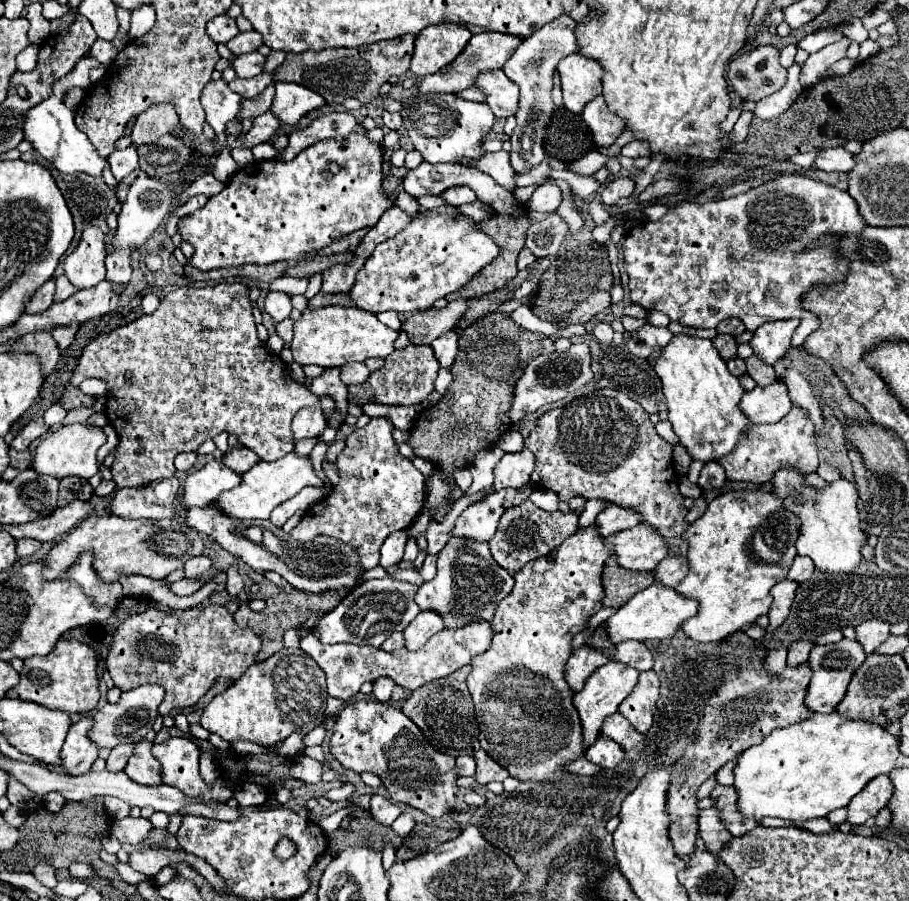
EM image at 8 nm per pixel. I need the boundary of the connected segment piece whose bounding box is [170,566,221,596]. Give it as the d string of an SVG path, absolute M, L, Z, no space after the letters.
M212 566L207 574L195 578L184 578L174 582L170 584L170 589L178 596L189 596L203 588L205 584L209 584L211 578L213 578L215 574L219 574L219 572L221 572L221 570L217 570L217 568Z

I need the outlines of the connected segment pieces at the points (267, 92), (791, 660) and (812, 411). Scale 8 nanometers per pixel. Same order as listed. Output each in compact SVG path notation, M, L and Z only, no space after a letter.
M267 86L259 96L255 98L243 98L241 100L241 110L239 110L237 119L243 120L243 118L257 118L261 114L265 114L273 102L273 96L275 96L275 86Z
M797 640L795 644L791 644L791 646L789 646L789 658L787 658L787 666L797 668L799 664L803 664L803 662L809 658L811 648L813 648L813 644L811 644L811 642L805 642L805 640Z
M793 368L787 370L787 380L785 380L787 388L789 388L789 396L795 404L799 404L801 408L809 410L809 416L813 420L813 424L817 428L823 428L823 418L821 418L821 408L813 396L813 390L809 386L809 382Z

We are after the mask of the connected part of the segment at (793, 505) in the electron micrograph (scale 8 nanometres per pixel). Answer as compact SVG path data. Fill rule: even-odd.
M787 466L785 470L777 470L771 478L773 494L783 502L785 510L793 512L799 520L799 538L795 542L799 556L809 556L813 564L829 574L847 574L861 562L861 546L867 542L867 536L859 526L857 512L857 488L855 484L839 478L823 488L813 488L803 482L803 472Z

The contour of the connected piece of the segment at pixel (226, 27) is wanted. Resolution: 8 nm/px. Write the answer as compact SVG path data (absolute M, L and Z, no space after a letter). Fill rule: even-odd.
M219 14L217 18L211 18L207 22L207 34L211 36L213 42L221 42L221 44L227 44L231 38L235 38L239 34L237 26L235 26L235 20L229 18L227 14Z

